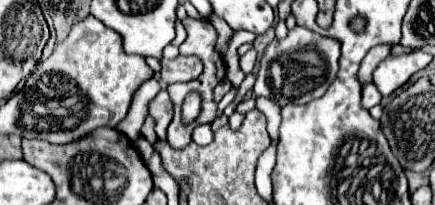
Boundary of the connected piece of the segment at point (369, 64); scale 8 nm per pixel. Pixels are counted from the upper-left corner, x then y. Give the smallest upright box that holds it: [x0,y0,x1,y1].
[359,45,393,85]

